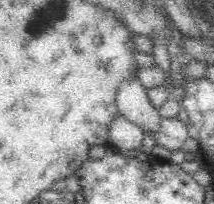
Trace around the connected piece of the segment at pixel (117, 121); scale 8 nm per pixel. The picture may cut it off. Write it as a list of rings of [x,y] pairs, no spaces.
[[[120,113],[114,114],[108,121],[106,130],[107,145],[112,149],[140,150],[143,129]]]

